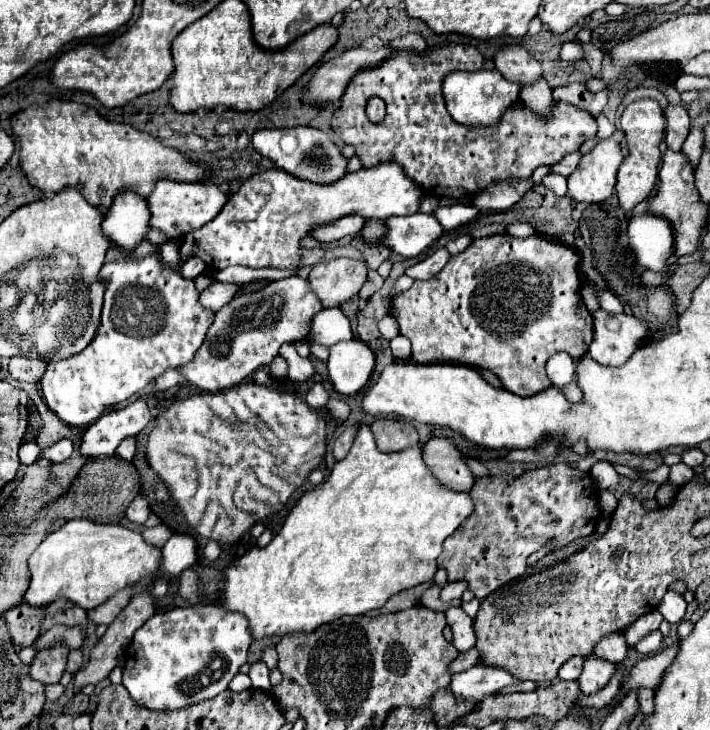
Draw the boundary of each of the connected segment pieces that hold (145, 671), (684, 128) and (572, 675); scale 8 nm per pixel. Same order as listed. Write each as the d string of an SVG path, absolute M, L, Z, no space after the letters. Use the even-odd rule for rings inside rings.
M181 606L173 608L169 612L155 614L149 618L133 636L129 650L133 656L123 666L123 686L129 690L133 702L137 706L149 708L149 710L181 710L193 704L199 704L203 700L215 698L219 692L227 690L227 684L231 678L239 672L239 668L247 662L247 648L251 644L249 634L249 622L241 612L227 612L219 606ZM213 656L221 656L221 664L217 668L213 666ZM181 686L187 686L187 692L181 690Z
M669 106L665 110L665 120L667 120L665 142L673 152L681 152L681 146L689 134L689 128L691 128L689 114L681 106Z
M585 656L571 658L569 662L565 662L565 666L561 666L559 678L561 680L577 680L581 676L581 672L583 672L583 662L585 662Z

